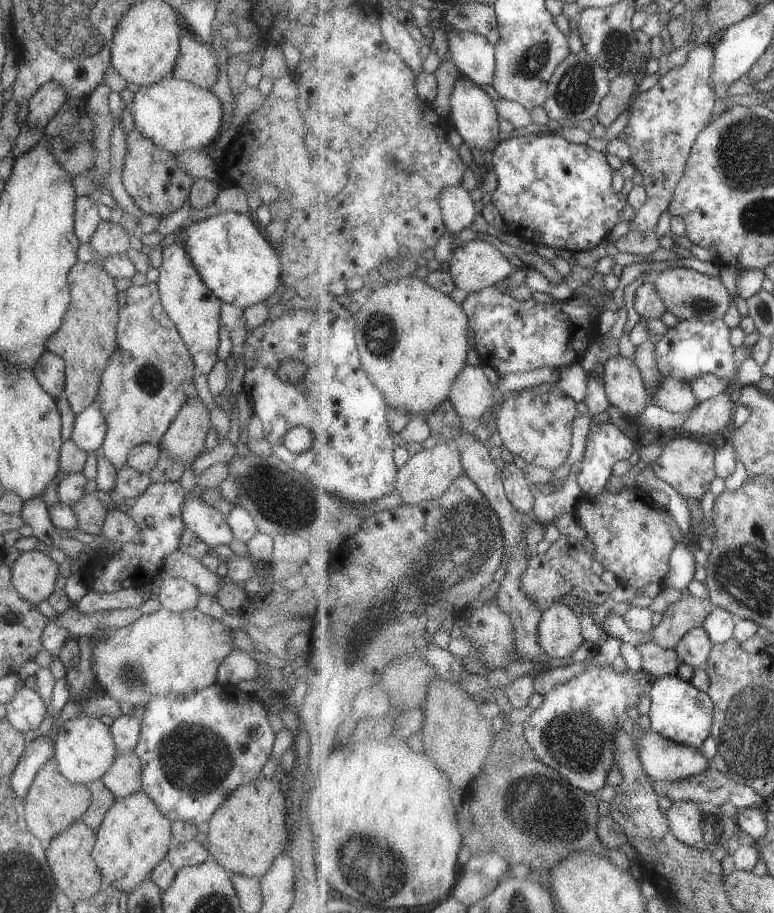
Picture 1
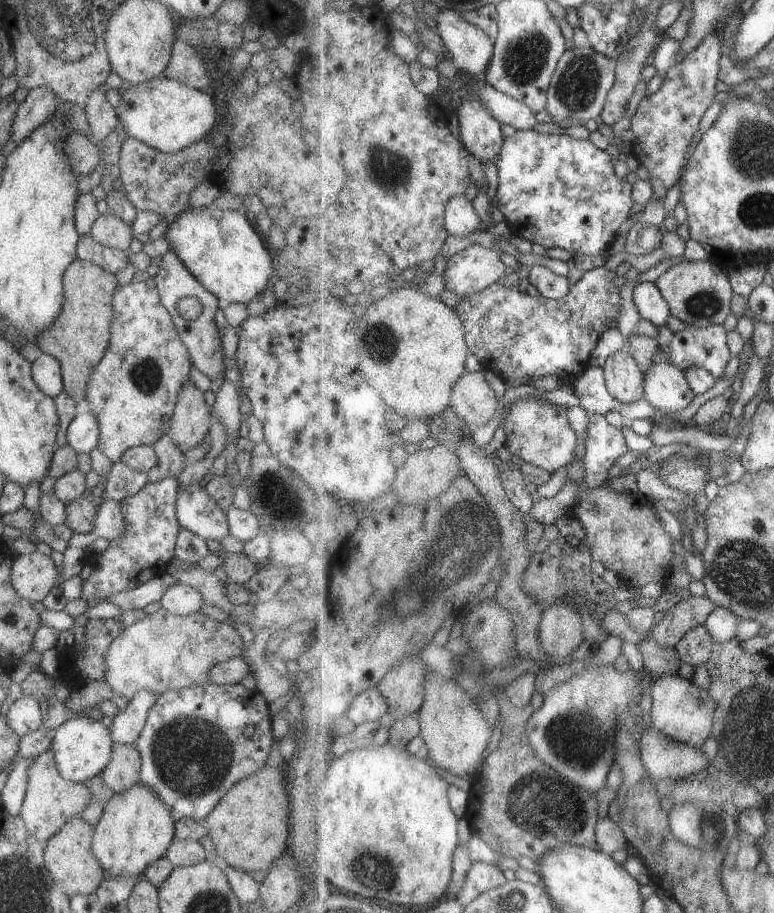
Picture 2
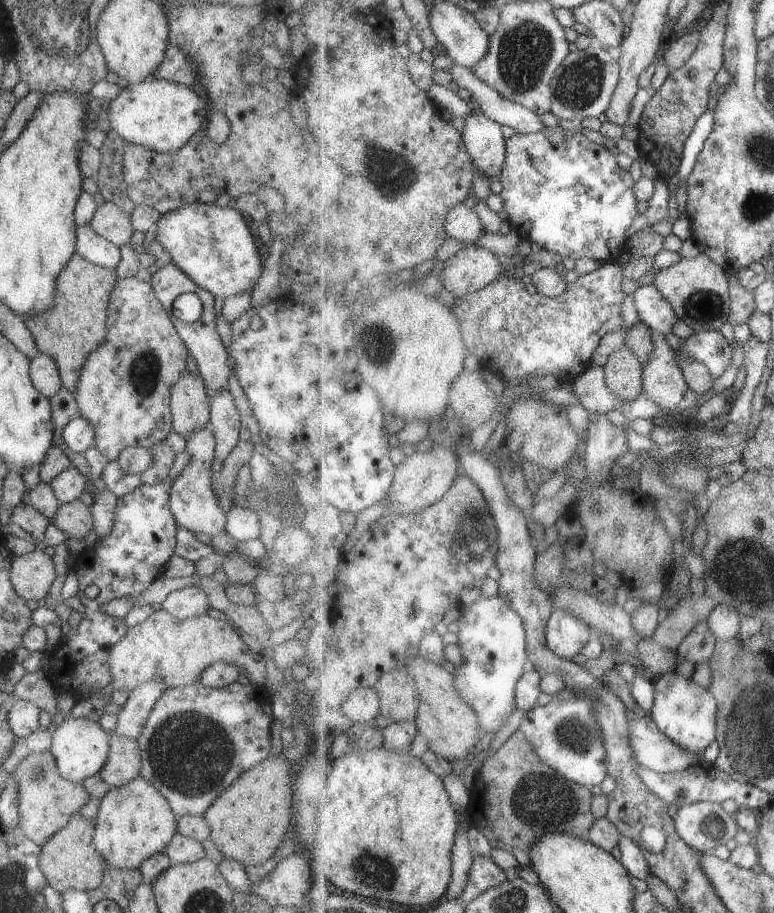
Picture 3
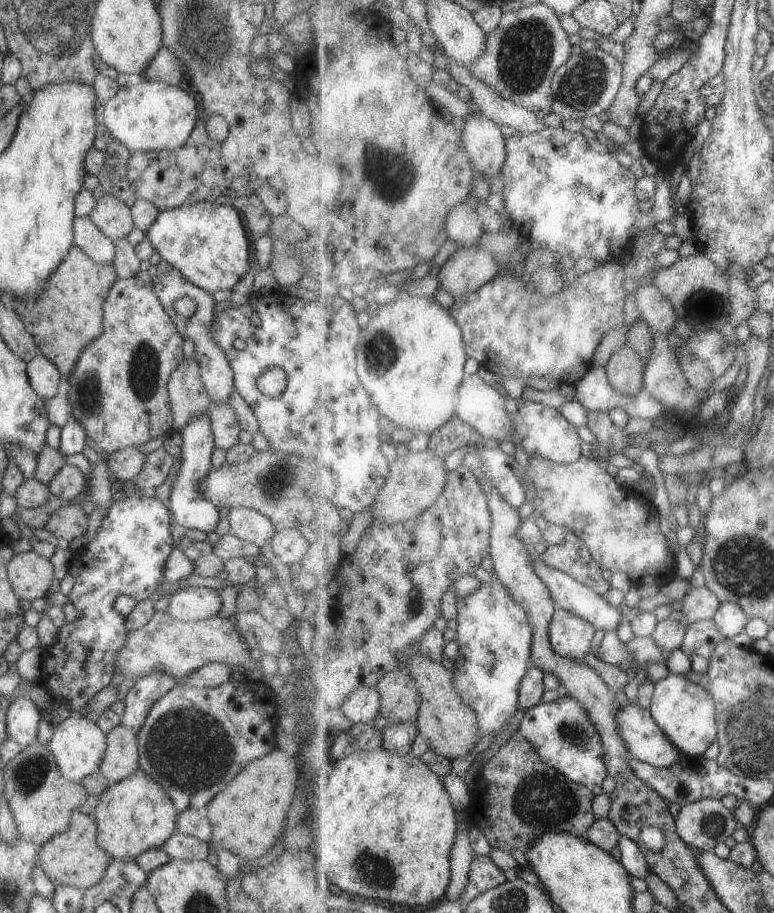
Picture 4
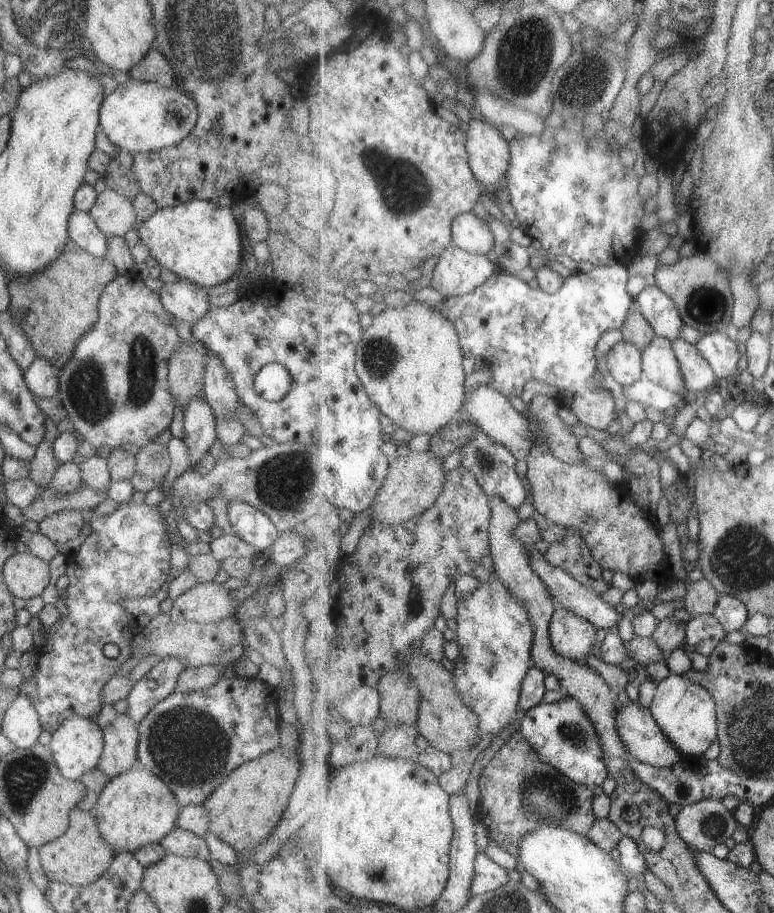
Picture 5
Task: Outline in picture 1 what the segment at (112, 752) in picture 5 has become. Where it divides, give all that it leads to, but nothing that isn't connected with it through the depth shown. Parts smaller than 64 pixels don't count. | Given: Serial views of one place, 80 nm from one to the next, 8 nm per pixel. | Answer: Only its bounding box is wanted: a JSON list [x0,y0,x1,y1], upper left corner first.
[100,751,141,799]

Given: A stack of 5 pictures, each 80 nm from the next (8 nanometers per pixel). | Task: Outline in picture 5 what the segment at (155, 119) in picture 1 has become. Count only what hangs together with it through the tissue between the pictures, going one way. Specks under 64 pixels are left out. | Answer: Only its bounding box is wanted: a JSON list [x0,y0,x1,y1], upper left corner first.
[98,79,196,155]

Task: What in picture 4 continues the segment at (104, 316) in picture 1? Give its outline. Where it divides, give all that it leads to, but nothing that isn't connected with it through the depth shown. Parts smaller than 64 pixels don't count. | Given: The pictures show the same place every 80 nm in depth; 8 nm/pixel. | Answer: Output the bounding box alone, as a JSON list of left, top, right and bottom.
[12,245,116,383]

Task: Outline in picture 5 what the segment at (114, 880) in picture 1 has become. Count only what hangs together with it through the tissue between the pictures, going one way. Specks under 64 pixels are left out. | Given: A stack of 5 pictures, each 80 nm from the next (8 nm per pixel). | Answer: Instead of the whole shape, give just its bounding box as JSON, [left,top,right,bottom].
[91,762,180,854]

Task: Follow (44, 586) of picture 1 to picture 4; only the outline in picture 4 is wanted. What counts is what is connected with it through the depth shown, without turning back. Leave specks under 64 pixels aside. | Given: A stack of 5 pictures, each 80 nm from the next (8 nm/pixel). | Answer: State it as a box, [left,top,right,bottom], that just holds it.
[5,550,53,602]

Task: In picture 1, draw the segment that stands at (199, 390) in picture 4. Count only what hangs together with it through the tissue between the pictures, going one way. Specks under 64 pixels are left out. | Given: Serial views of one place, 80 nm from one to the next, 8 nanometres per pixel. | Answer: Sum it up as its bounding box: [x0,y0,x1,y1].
[160,397,210,470]

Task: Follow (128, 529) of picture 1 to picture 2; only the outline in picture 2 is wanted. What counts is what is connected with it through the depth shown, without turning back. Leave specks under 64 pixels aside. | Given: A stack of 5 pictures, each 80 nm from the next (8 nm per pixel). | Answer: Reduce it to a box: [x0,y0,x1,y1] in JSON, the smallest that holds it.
[66,499,123,550]

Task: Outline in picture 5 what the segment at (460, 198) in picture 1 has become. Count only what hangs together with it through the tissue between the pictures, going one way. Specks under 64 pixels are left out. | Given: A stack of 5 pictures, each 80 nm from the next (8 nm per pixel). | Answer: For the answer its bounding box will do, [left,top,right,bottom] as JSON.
[452,212,496,255]

